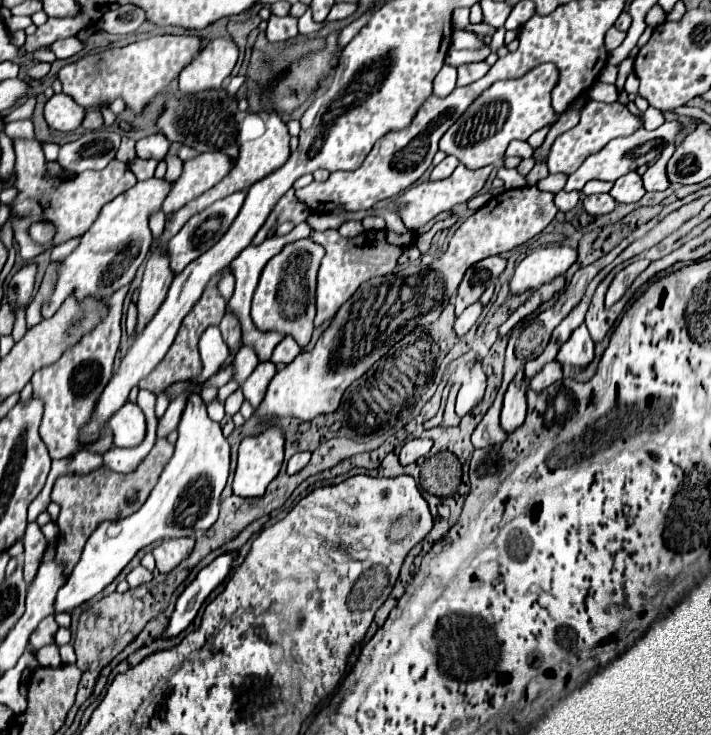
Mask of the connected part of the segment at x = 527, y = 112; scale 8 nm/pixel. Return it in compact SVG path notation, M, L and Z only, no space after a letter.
M540 64L516 80L494 82L446 130L440 140L440 150L456 156L470 170L478 170L488 164L500 164L506 146L512 140L528 140L536 130L556 124L558 118L550 106L550 92L556 84L558 68L554 64Z

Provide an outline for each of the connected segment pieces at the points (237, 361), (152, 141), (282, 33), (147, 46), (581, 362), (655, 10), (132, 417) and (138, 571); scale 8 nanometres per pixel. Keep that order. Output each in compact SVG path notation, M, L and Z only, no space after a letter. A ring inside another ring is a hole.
M242 346L240 352L238 352L238 358L234 358L232 362L232 368L234 368L234 380L238 384L242 384L250 374L252 370L258 366L258 356L254 352L252 346Z
M152 134L146 138L140 138L136 142L136 156L138 158L164 158L168 152L168 142L162 138L162 134Z
M270 16L268 30L266 30L268 42L286 42L294 36L298 36L298 20L296 18L292 18L292 16L272 18Z
M150 36L148 40L140 40L134 44L128 44L124 48L104 48L98 54L86 56L74 64L68 64L60 70L58 78L62 80L64 92L68 96L74 98L76 104L84 106L84 108L98 108L102 102L112 102L114 98L122 96L124 102L136 112L140 114L144 104L154 98L158 92L162 92L166 86L170 86L170 82L182 72L182 68L186 68L186 64L190 64L190 60L200 52L200 38L196 36Z
M584 324L572 332L570 340L558 350L556 356L560 364L570 364L578 368L586 368L592 362L592 358L594 358L594 342Z
M655 4L647 13L645 22L648 26L656 28L656 26L666 21L666 14L658 4Z
M126 402L108 420L108 428L112 430L114 446L118 446L118 448L132 448L132 446L138 446L144 440L146 420L144 420L142 410L136 404Z
M136 566L128 576L126 576L130 588L138 588L140 584L146 584L152 580L152 572L148 572L144 566Z

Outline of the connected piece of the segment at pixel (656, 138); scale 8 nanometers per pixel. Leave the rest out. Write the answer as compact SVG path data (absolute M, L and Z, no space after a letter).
M664 122L658 130L644 130L644 128L638 128L632 136L628 138L618 138L610 144L606 144L606 148L602 148L598 154L592 154L586 158L586 162L582 162L582 166L568 176L568 182L564 186L566 192L572 192L572 190L582 190L586 182L590 180L606 180L606 182L616 182L620 176L628 174L628 172L634 172L636 168L652 162L654 158L660 156L662 152L662 146L668 144L668 142L676 142L678 134L682 132L682 126L678 122Z

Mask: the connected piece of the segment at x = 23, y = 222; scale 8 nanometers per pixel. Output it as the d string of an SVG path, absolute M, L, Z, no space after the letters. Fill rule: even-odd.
M12 138L14 152L16 152L16 182L14 188L18 190L16 198L10 202L10 218L12 228L14 228L14 240L20 246L20 258L22 262L34 260L38 254L50 250L52 246L58 246L62 242L68 242L70 238L82 236L92 222L98 218L100 210L104 204L114 200L118 194L126 192L136 184L136 176L130 172L130 168L124 162L110 162L104 170L98 172L82 172L72 180L66 178L52 178L46 174L46 158L42 152L42 146L38 140L28 140L28 138ZM36 222L50 222L56 228L56 234L52 242L48 244L36 244L32 242L28 230Z

